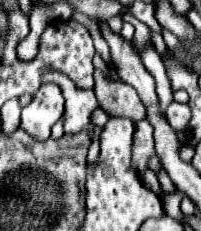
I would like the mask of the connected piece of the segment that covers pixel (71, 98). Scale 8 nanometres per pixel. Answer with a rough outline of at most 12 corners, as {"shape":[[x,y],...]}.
{"shape":[[57,71],[42,76],[42,83],[62,87],[66,99],[62,115],[66,135],[100,129],[90,123],[98,107],[92,89],[74,87]]}

